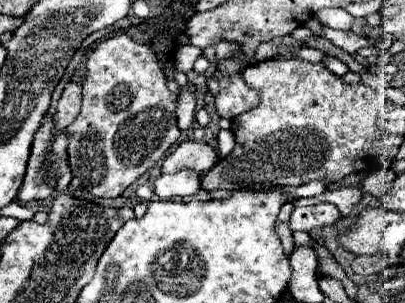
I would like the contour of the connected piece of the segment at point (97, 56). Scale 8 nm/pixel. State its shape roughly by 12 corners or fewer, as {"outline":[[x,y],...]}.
{"outline":[[149,45],[91,53],[69,189],[119,197],[179,139]]}

